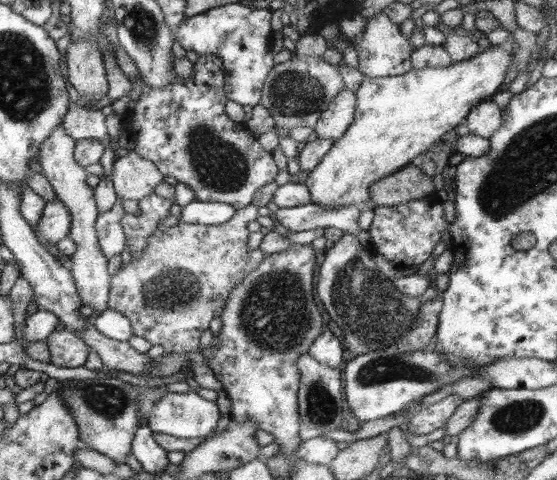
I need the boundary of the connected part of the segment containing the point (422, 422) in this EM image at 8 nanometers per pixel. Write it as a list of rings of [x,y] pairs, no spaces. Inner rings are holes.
[[[451,394],[433,406],[419,409],[409,420],[408,431],[411,434],[428,435],[438,428],[445,427],[462,405],[464,405],[463,398],[457,394]]]

